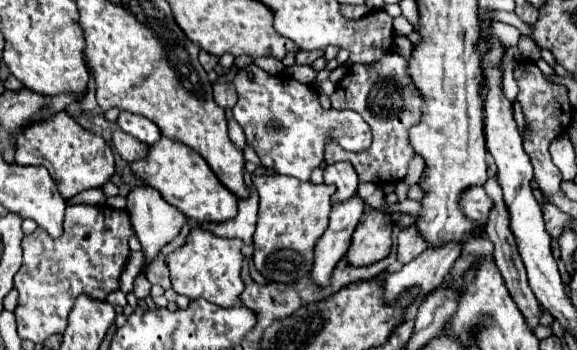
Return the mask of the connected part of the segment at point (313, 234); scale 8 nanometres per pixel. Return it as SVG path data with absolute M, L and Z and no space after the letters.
M252 175L254 189L260 195L260 211L258 225L254 233L254 265L268 279L276 283L294 283L310 275L314 265L314 245L328 229L328 213L330 213L330 195L336 192L334 185L314 185L310 181L298 181L296 177L286 175Z

